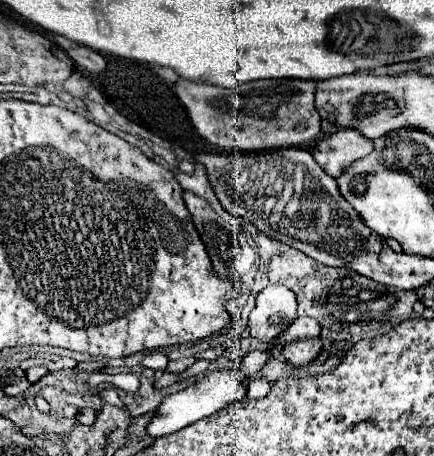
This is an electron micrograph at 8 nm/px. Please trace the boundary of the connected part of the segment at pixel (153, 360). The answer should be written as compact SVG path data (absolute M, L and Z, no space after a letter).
M150 352L146 354L146 358L142 360L142 366L144 368L152 368L152 370L166 370L168 366L168 356L164 356L162 352Z

